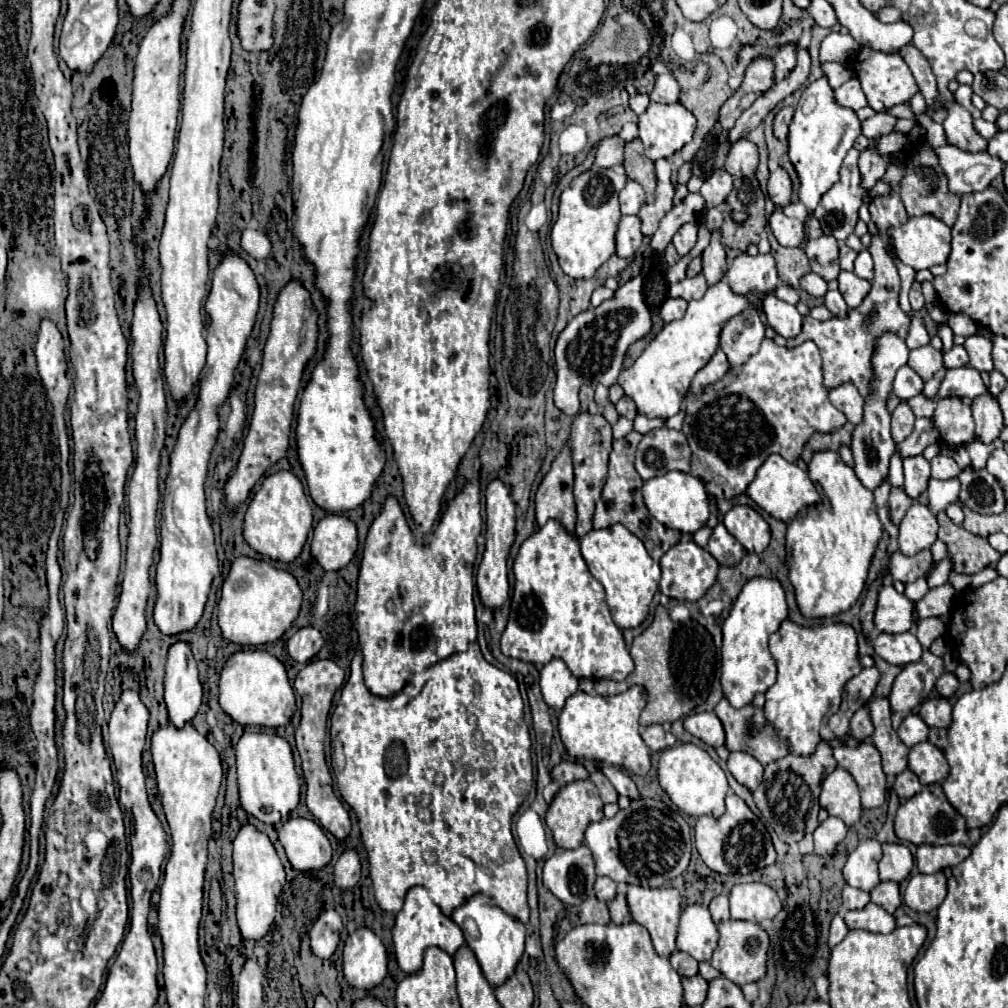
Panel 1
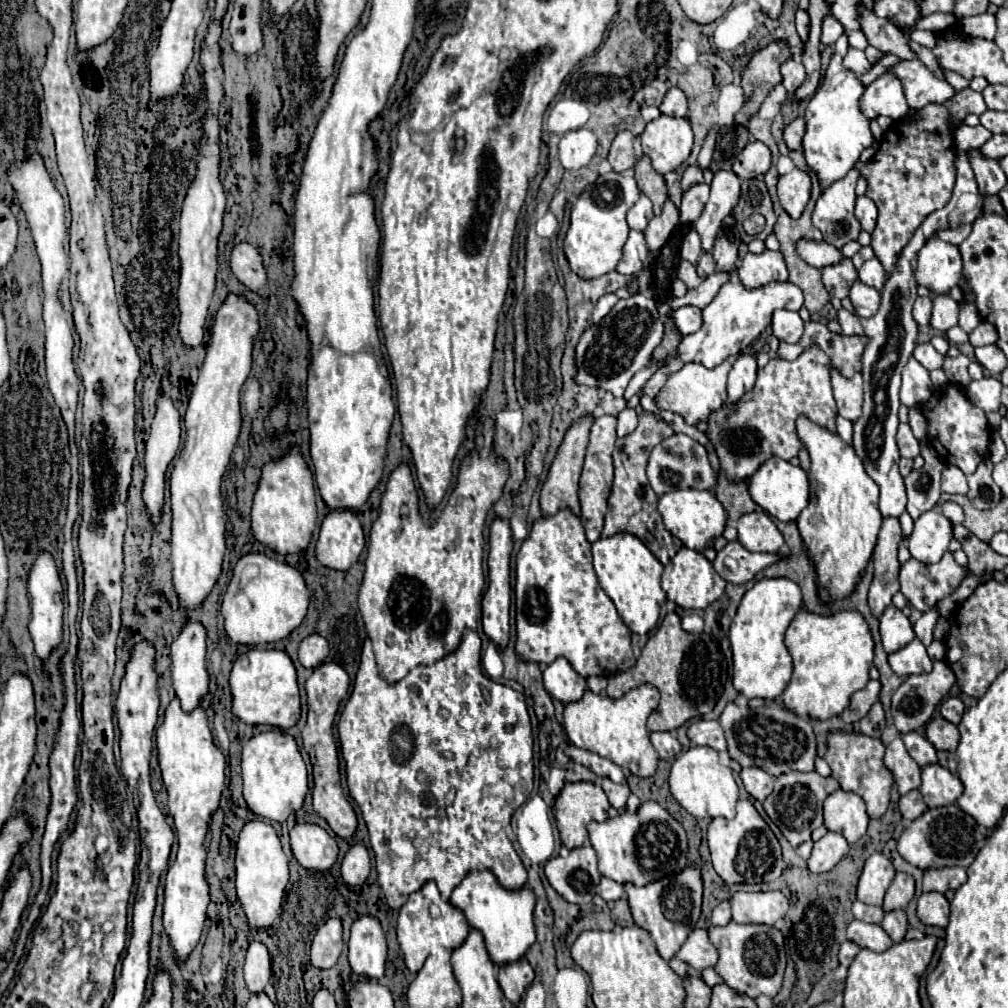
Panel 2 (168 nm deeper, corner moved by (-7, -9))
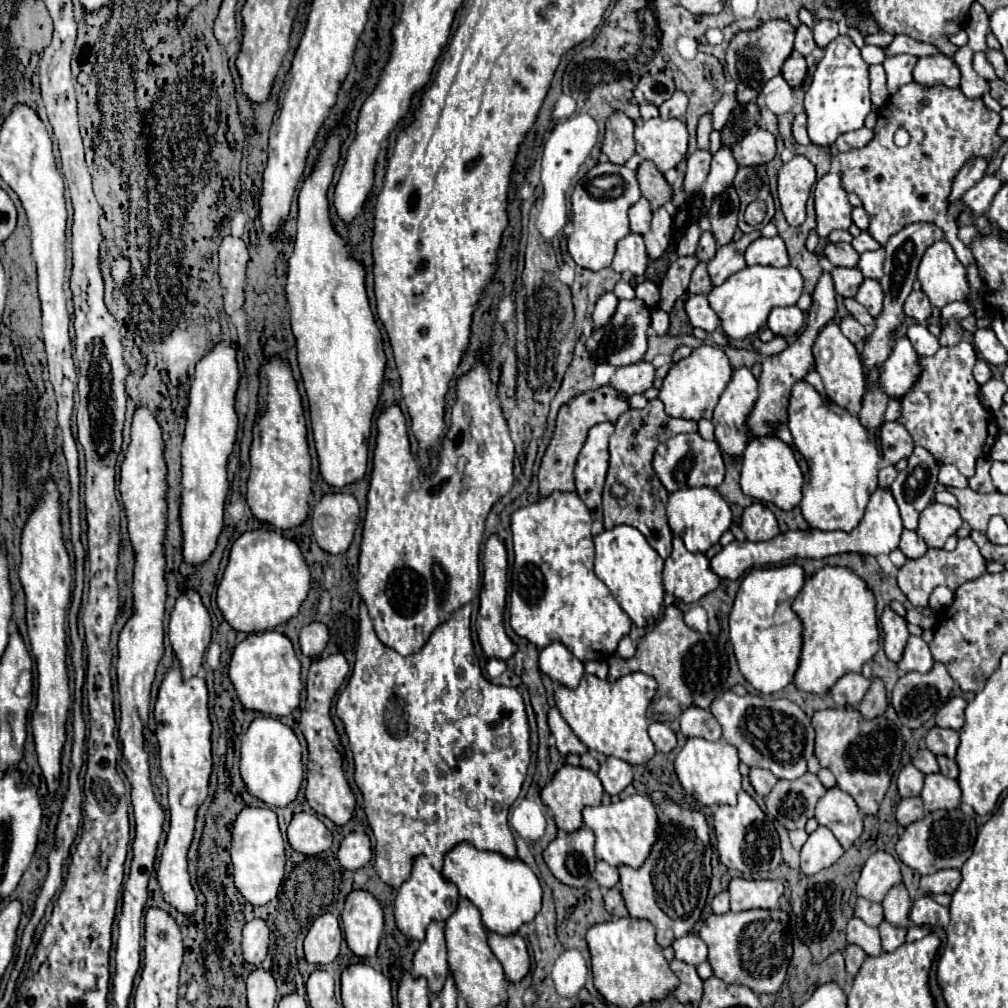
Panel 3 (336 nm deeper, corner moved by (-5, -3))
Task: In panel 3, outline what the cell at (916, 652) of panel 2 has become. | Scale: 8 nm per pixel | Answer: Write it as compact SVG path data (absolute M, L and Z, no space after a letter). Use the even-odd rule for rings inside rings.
M909 636L903 658L897 662L897 668L901 672L929 672L929 668L933 666L933 658L929 652L929 646L923 642L923 638L919 636Z

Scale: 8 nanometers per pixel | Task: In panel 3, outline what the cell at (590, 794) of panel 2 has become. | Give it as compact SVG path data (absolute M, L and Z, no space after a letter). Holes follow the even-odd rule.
M561 766L553 780L541 790L541 800L551 808L553 812L553 818L555 818L555 824L559 830L563 832L575 832L583 826L583 808L585 806L599 806L601 804L601 798L603 798L605 790L601 786L601 780L597 778L597 774L589 772L587 768L581 768L581 766Z

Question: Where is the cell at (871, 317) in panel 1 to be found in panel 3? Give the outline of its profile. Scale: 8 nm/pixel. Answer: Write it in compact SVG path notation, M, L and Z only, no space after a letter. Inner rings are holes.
M911 82L901 92L893 94L889 102L877 112L877 126L873 140L863 150L833 152L833 158L839 160L843 172L843 188L855 192L869 218L869 234L885 246L887 240L897 234L903 226L913 222L933 222L943 228L945 240L953 246L957 258L967 270L969 296L967 304L975 304L979 298L981 278L973 260L971 250L957 240L957 220L947 216L947 200L951 194L953 178L965 160L973 156L991 158L995 150L1003 144L997 136L997 126L1001 116L983 106L983 100L969 100L959 88L921 88ZM899 128L905 128L911 134L911 142L905 148L897 148L893 136Z

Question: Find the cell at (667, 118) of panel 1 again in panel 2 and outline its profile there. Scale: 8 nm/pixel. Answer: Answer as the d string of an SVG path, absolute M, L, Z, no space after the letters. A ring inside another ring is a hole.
M663 114L649 122L639 138L643 154L651 158L653 168L659 174L677 170L689 158L693 146L693 132L687 118L671 118Z

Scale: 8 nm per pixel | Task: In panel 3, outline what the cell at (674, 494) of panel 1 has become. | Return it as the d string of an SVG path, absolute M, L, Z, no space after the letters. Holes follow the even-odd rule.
M685 488L685 490L677 490L673 494L669 494L669 502L667 502L667 520L671 530L683 538L685 546L689 548L689 552L707 552L713 544L719 542L721 534L729 530L731 526L731 508L729 504L723 500L723 496L715 490L715 488Z

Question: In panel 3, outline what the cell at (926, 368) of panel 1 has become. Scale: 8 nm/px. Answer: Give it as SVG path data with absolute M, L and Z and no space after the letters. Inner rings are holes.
M913 324L907 330L907 338L911 340L911 344L919 356L933 356L939 350L939 340L923 324Z

